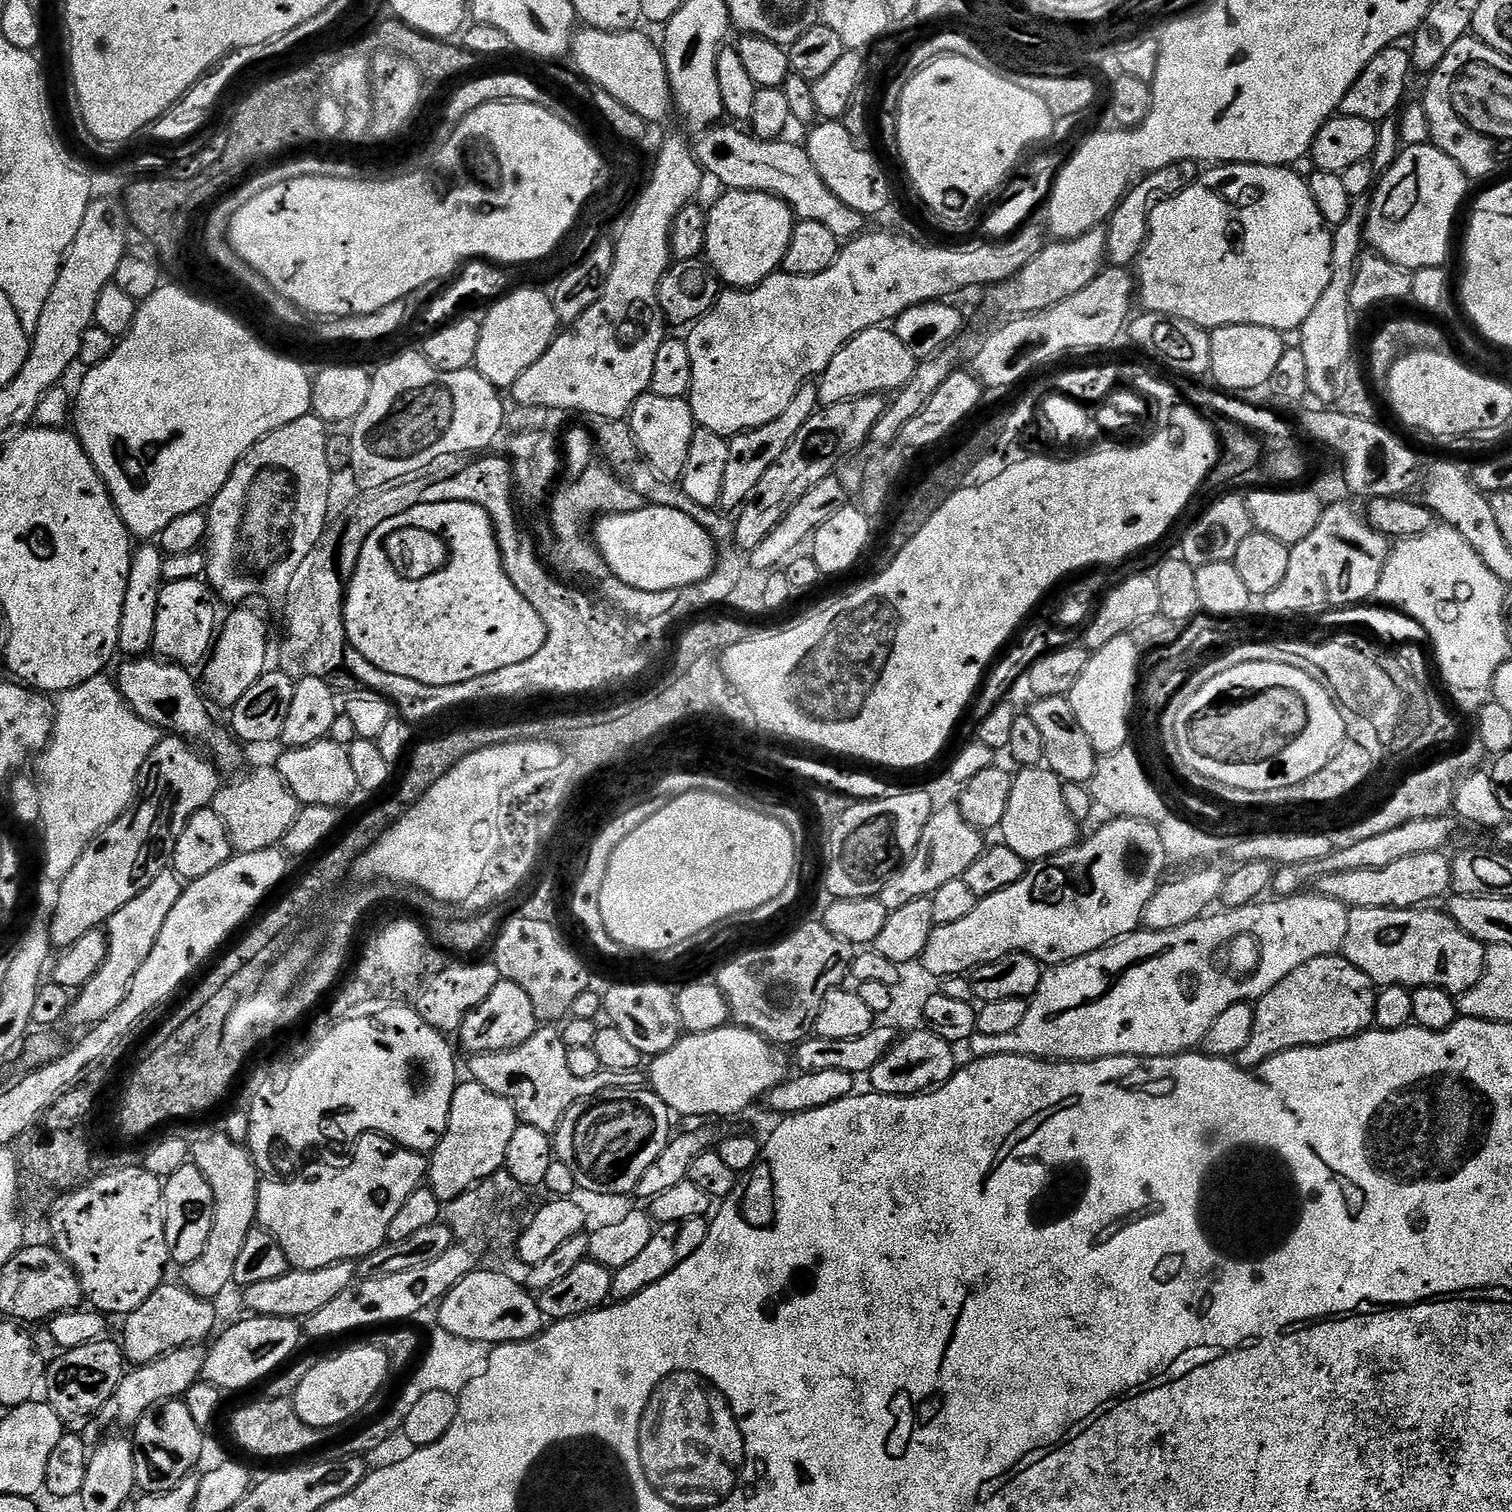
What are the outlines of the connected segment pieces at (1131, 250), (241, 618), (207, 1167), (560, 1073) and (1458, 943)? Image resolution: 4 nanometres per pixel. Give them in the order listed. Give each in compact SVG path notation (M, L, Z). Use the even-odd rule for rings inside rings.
M1184 160L1180 164L1171 164L1162 171L1145 177L1129 191L1128 195L1121 200L1116 211L1112 213L1112 218L1106 228L1108 233L1107 259L1113 267L1129 267L1137 261L1145 242L1148 240L1149 216L1154 206L1163 199L1163 196L1171 198L1182 190L1186 190L1201 171L1201 165L1197 161Z
M236 606L228 617L223 617L222 627L210 649L210 659L203 665L202 684L207 695L212 695L213 705L221 704L224 710L230 710L264 676L268 664L268 624L256 606ZM208 664L208 665L207 665ZM268 664L268 665L267 665ZM205 684L205 685L204 685Z
M225 1134L208 1136L197 1144L193 1143L190 1160L198 1170L202 1170L206 1182L210 1182L210 1190L214 1190L216 1221L210 1230L210 1242L206 1242L206 1250L202 1250L202 1254L194 1258L194 1262L183 1265L182 1284L198 1298L215 1301L216 1296L233 1287L232 1279L238 1254L246 1243L246 1234L250 1234L257 1223L256 1207L262 1177L257 1172L256 1163L252 1161L247 1147L232 1141Z
M552 1026L537 1027L536 1032L526 1042L508 1052L487 1052L469 1059L468 1072L475 1083L486 1086L490 1094L498 1094L498 1098L506 1098L510 1106L514 1106L519 1123L534 1126L534 1130L555 1133L562 1122L566 1110L578 1102L599 1092L607 1092L610 1088L642 1088L646 1084L643 1071L606 1072L601 1070L594 1078L577 1078L566 1066L568 1047L559 1031Z
M1435 907L1351 909L1346 926L1346 942L1342 949L1344 959L1358 966L1358 970L1362 970L1362 974L1370 977L1377 986L1389 988L1400 984L1410 989L1434 986L1453 994L1469 992L1484 973L1485 945L1459 928L1447 911L1435 912L1432 908Z

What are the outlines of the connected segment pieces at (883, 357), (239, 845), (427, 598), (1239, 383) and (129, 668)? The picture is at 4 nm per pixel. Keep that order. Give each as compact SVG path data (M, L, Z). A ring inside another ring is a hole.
M887 327L867 328L855 336L849 344L842 346L838 354L818 377L819 403L827 406L859 396L892 394L912 380L916 373L917 357Z
M275 767L260 768L249 776L243 776L236 778L241 780L236 780L233 784L225 783L210 806L218 818L226 822L226 830L237 853L275 848L283 841L286 830L290 830L302 805L296 795L284 785L284 780Z
M470 502L420 503L406 510L406 514L389 515L388 520L366 538L358 566L346 580L342 599L342 632L345 637L348 635L347 647L358 650L358 654L362 654L366 662L374 662L378 670L414 678L426 686L472 684L482 675L534 659L540 655L547 640L542 618L507 577L492 519L482 506ZM397 525L428 528L430 534L440 536L448 546L447 564L432 574L430 580L424 580L424 584L404 584L404 580L392 572L392 564L384 560L384 552L380 552L380 544L396 540L396 536L388 536L388 532L396 532Z
M1227 324L1221 328L1213 328L1210 332L1211 379L1216 379L1215 387L1229 394L1252 394L1255 388L1263 389L1278 367L1278 361L1286 347L1285 337L1272 328L1254 326L1253 324Z
M128 658L123 662L125 664L121 666L120 673L115 673L114 676L116 687L124 696L125 702L143 720L156 725L165 733L175 734L189 742L196 742L199 736L205 736L204 744L209 752L207 755L211 757L221 773L241 771L240 763L244 760L243 754L240 753L241 745L231 731L220 732L219 726L212 721L212 716L208 713L209 705L198 687L197 677L195 680L188 673L191 671L187 667L163 658Z

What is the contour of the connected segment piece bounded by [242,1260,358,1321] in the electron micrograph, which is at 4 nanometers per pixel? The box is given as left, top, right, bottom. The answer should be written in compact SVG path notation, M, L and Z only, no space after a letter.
M343 1260L309 1272L290 1270L282 1274L282 1278L273 1278L270 1282L254 1282L254 1286L243 1289L244 1304L253 1316L273 1316L299 1321L301 1318L313 1316L329 1302L334 1302L334 1298L338 1298L338 1294L342 1294L342 1290L346 1290L357 1279L356 1268L353 1261Z

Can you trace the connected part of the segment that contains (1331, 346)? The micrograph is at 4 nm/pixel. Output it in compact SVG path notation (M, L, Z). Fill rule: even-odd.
M1353 203L1346 222L1335 225L1332 232L1332 277L1318 298L1318 306L1310 310L1306 322L1298 329L1298 347L1306 357L1306 374L1310 378L1309 393L1320 400L1335 401L1340 383L1346 379L1346 366L1353 363L1352 356L1352 315L1354 309L1350 302L1350 290L1354 286L1356 261L1366 248L1364 227L1368 221L1368 204Z

